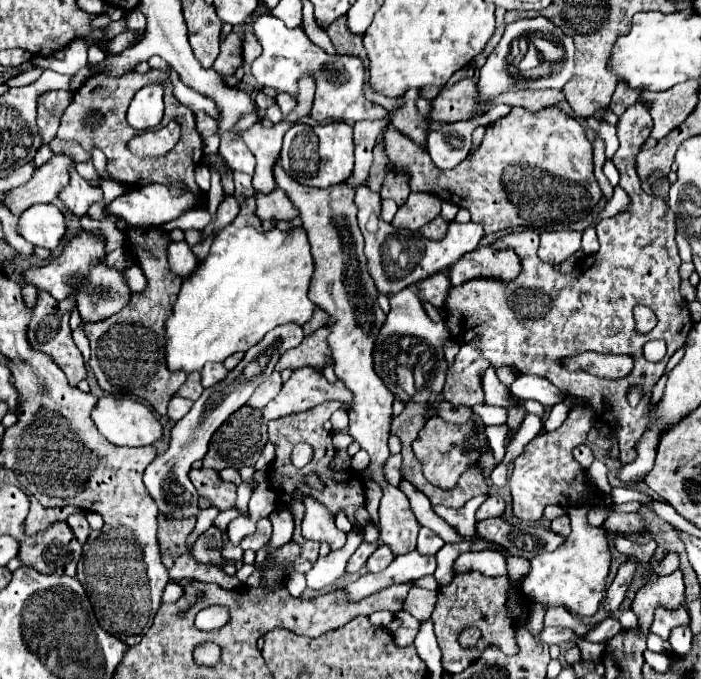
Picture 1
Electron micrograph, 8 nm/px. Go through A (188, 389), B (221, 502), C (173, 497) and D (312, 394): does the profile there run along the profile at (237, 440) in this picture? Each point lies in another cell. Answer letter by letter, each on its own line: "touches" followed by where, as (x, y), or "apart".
A: apart
B: touches (211, 468)
C: touches (219, 428)
D: touches (262, 417)

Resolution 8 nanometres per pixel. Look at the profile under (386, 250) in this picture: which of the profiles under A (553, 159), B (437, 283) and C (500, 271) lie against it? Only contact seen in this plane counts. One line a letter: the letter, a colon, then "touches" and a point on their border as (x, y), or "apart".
A: touches (481, 225)
B: touches (429, 276)
C: touches (459, 258)

